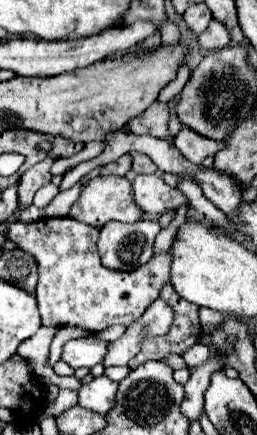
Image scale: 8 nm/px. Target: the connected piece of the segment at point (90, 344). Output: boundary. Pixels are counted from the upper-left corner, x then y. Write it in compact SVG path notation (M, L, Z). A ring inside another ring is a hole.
M89 336L89 338L79 338L79 340L69 340L63 346L63 354L61 360L67 362L71 368L93 368L95 364L101 362L101 358L107 352L107 342L99 340L97 336Z

